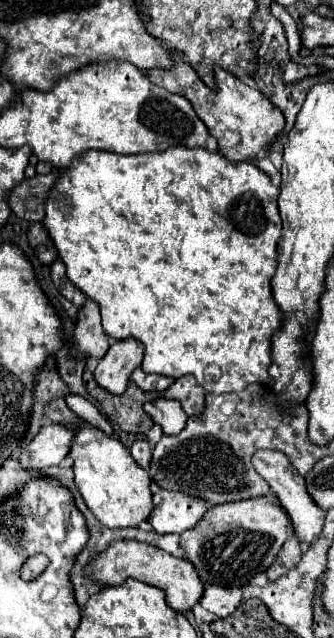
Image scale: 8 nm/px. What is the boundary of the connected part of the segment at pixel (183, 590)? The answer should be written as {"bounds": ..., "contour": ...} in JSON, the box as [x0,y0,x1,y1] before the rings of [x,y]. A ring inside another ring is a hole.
{"bounds":[91,541,205,613],"contour":[[[115,541],[111,543],[93,563],[91,563],[91,575],[93,579],[97,579],[103,585],[121,585],[125,579],[133,577],[139,579],[147,585],[159,587],[167,593],[167,603],[171,609],[179,611],[179,613],[187,613],[191,611],[203,597],[205,585],[199,579],[199,575],[195,573],[195,567],[181,557],[175,557],[163,549],[157,549],[149,543],[141,543],[141,541]]]}

